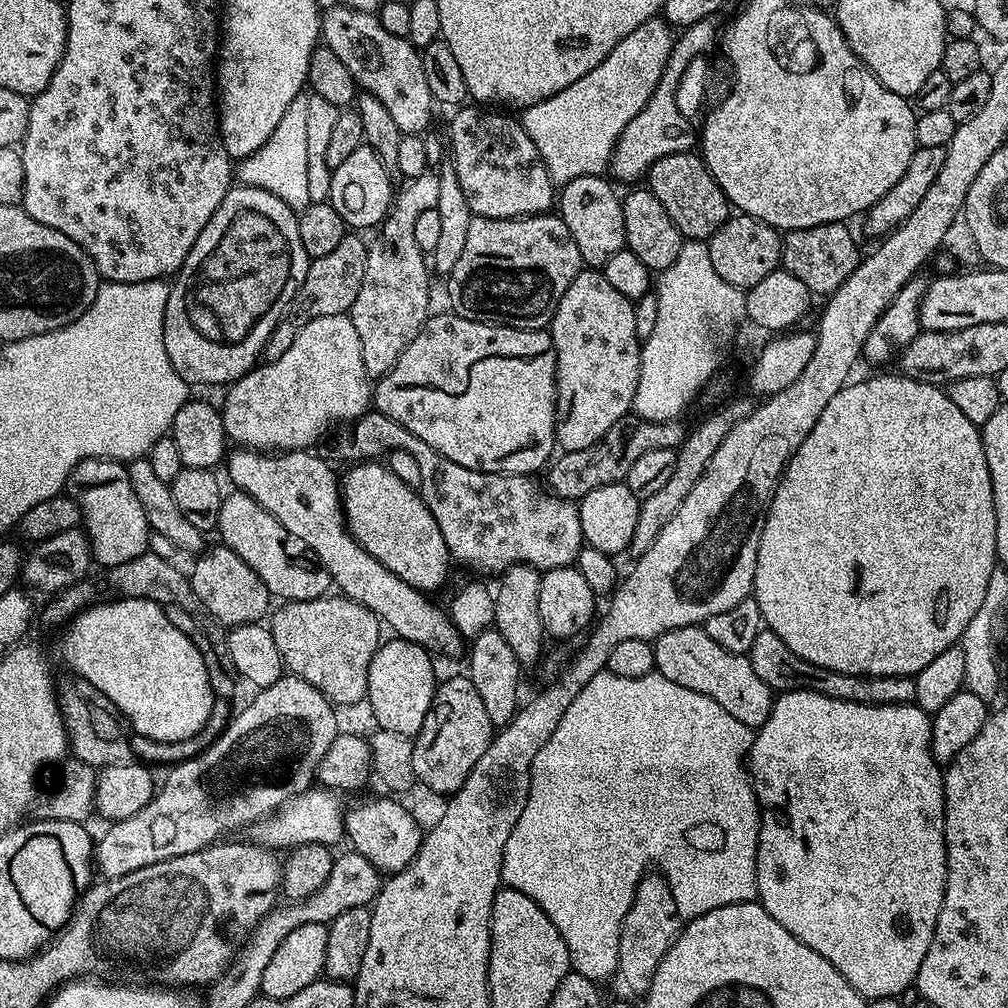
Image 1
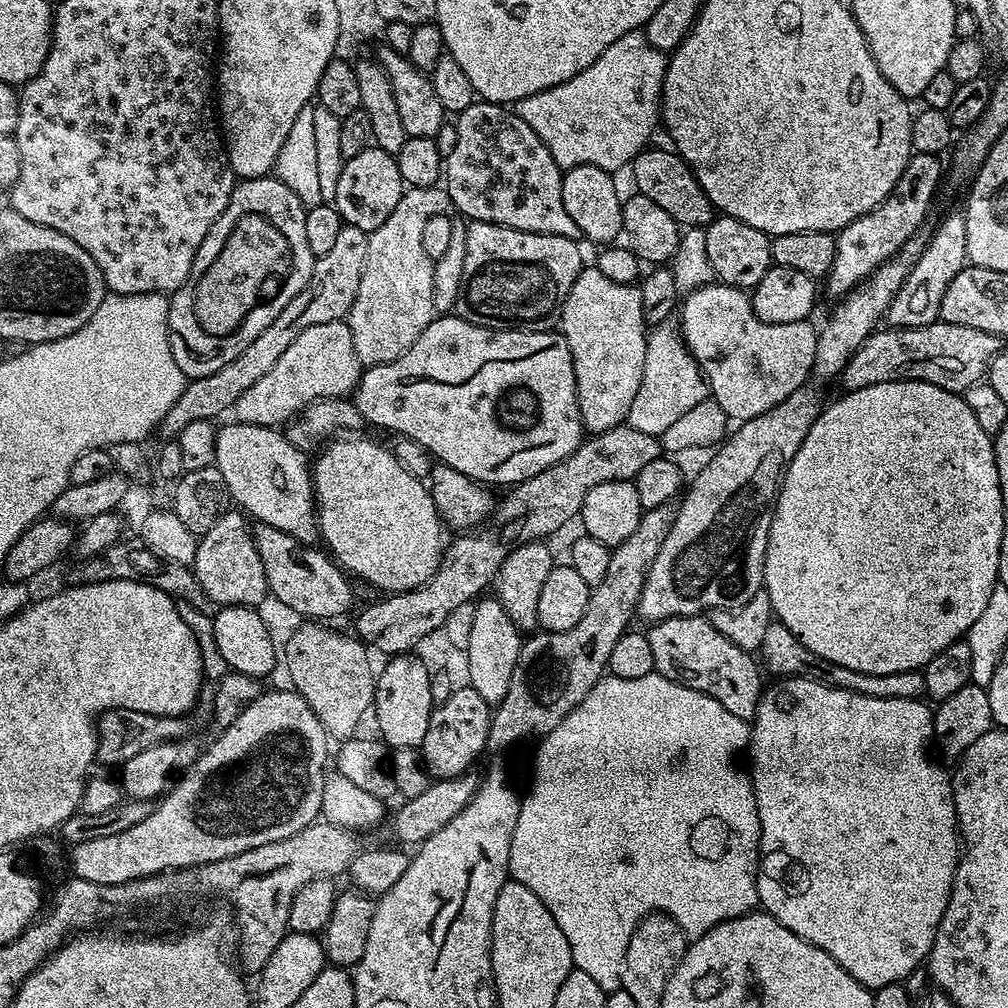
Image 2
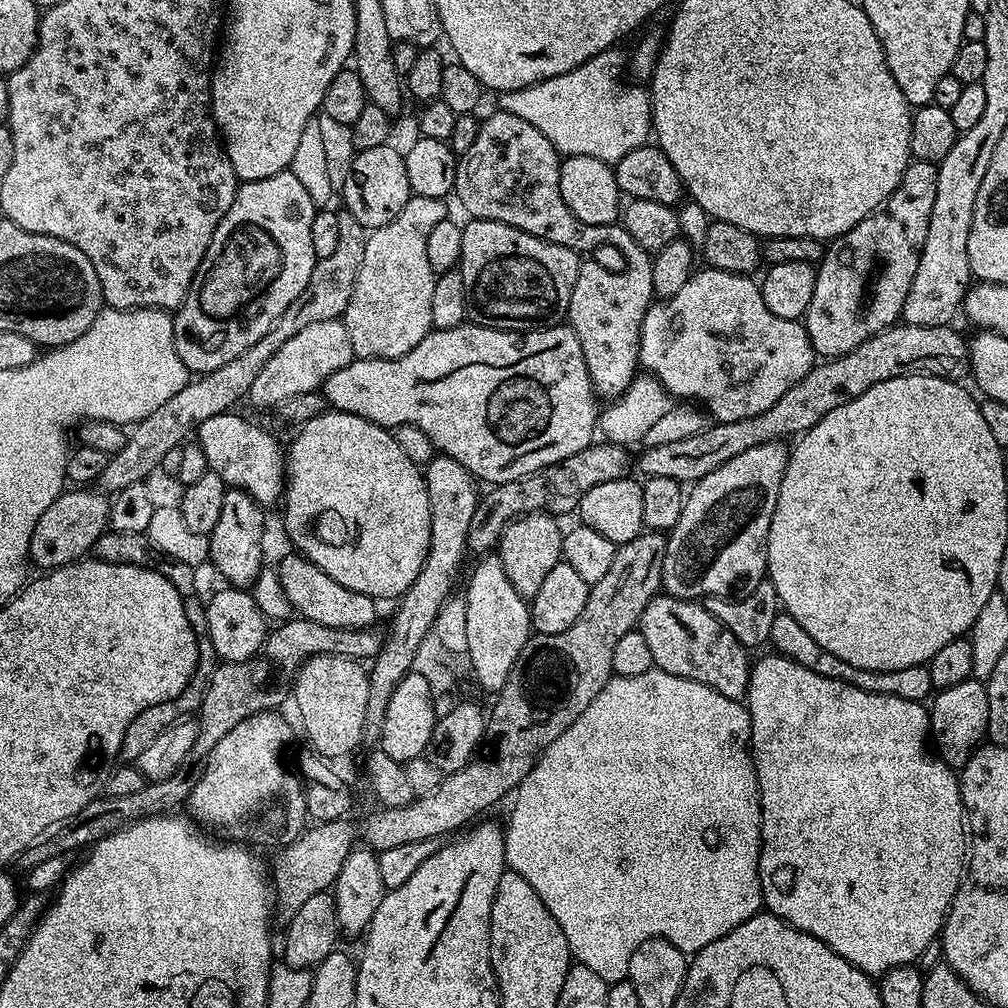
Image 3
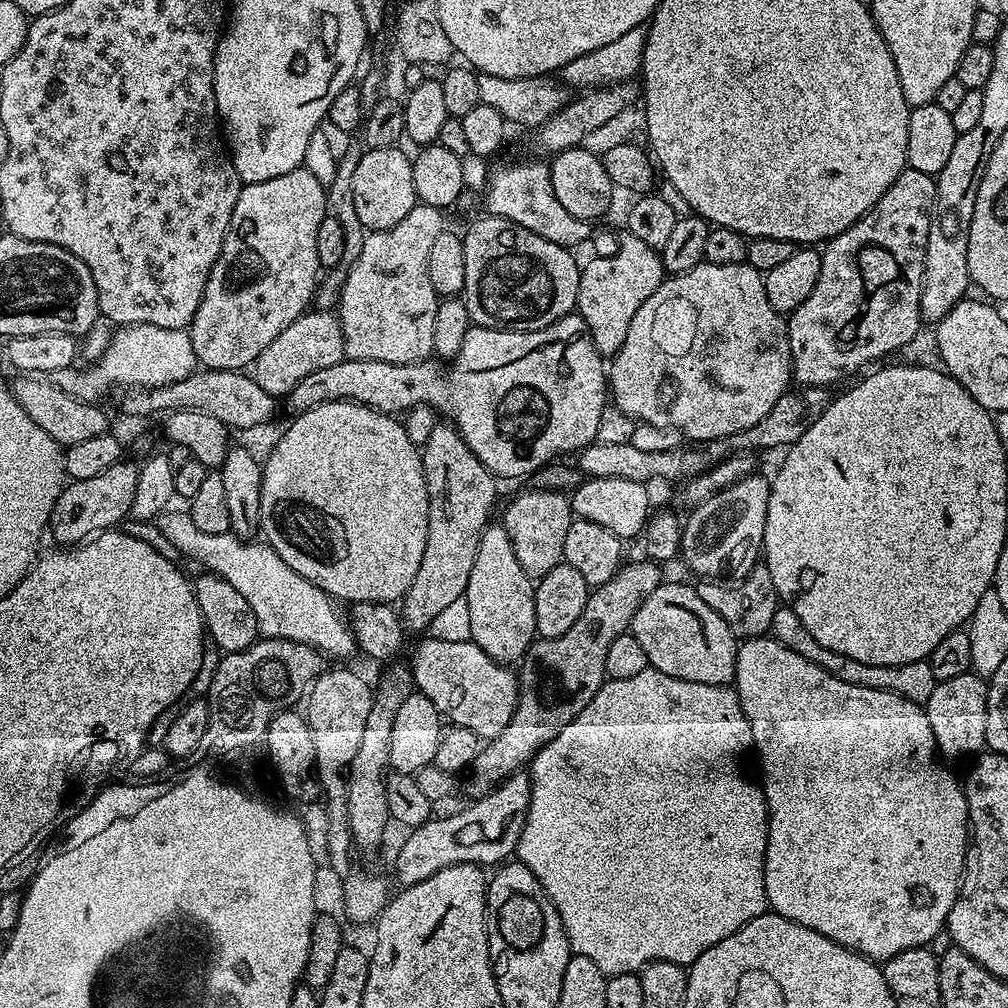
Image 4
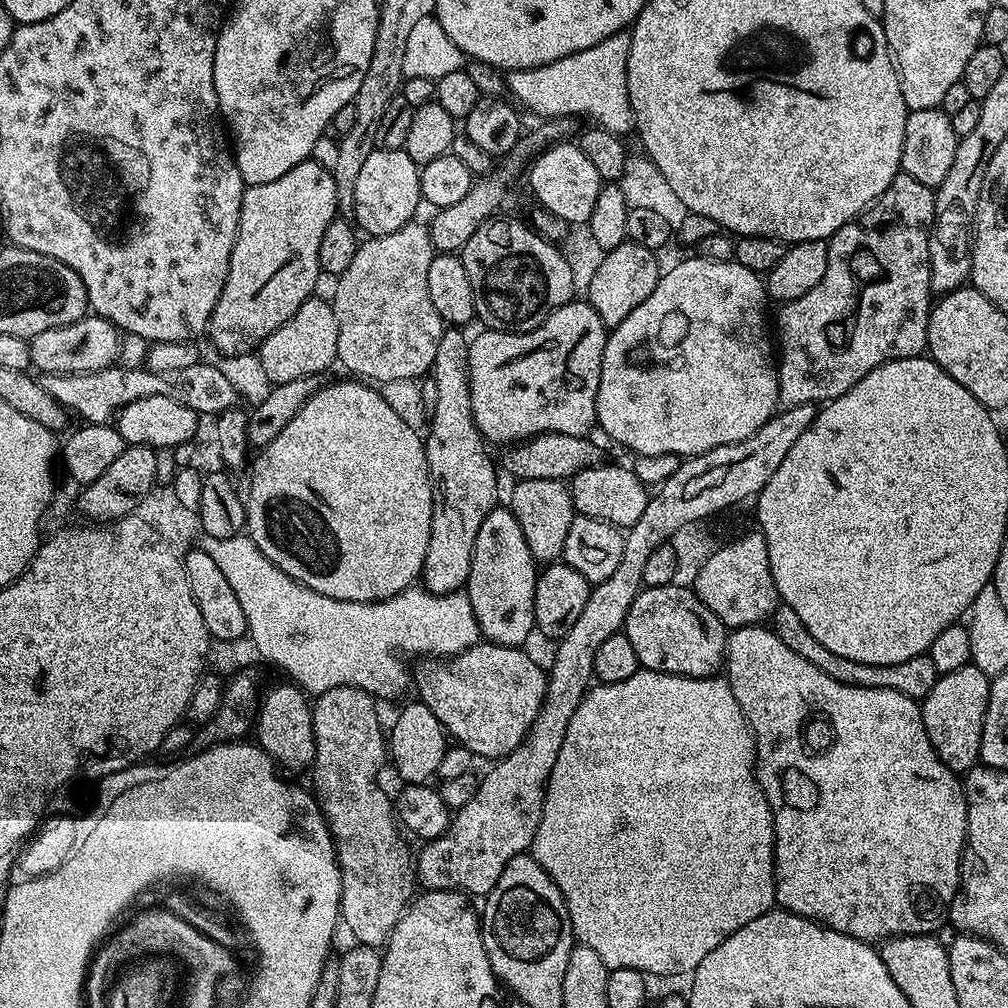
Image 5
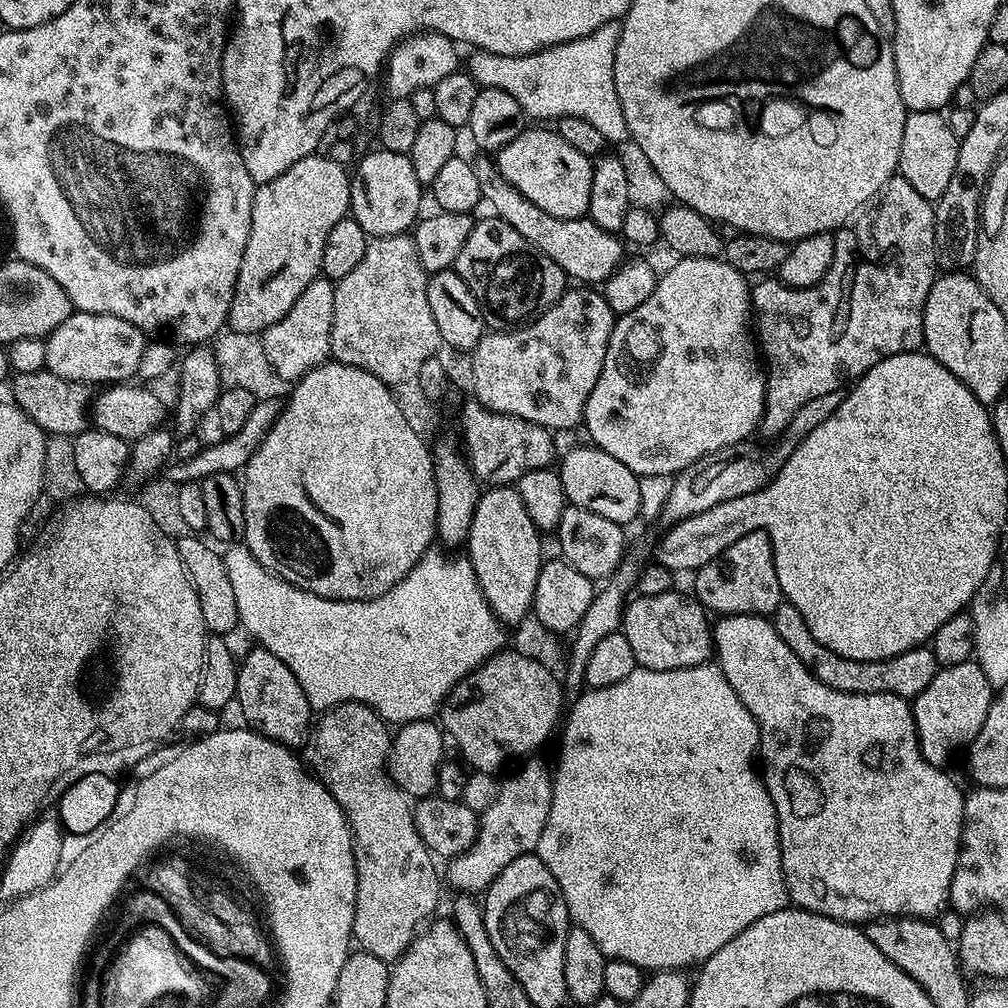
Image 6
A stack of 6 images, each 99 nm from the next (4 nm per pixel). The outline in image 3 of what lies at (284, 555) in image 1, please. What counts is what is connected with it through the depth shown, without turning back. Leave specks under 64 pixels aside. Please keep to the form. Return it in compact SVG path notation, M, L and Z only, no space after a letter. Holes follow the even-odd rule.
M291 555L281 558L278 575L289 609L297 617L335 628L370 628L377 623L378 604L372 597L358 594L358 590L346 590L346 586L338 586L338 582L334 582L334 578L330 578L330 574L323 572L317 564L312 564L302 555Z

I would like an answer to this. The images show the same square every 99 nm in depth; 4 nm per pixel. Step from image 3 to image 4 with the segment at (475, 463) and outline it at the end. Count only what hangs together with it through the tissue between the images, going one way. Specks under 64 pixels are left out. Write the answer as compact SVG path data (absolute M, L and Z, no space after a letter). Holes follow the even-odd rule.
M579 314L563 316L550 326L533 332L503 332L497 328L472 326L466 338L462 338L458 354L447 366L436 358L418 360L414 364L345 358L339 364L306 374L306 378L288 392L286 403L292 414L309 412L320 404L339 400L352 400L375 412L389 414L403 414L409 408L428 404L441 417L451 421L478 462L482 462L493 476L501 481L531 477L545 464L567 457L564 456L567 452L579 453L581 448L596 440L598 422L602 422L602 414L610 400L610 389L605 357L596 349L587 330L586 322Z

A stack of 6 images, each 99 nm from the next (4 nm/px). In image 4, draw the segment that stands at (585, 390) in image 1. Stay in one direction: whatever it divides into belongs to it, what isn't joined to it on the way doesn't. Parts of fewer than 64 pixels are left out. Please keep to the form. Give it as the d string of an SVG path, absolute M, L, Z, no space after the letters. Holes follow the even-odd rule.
M622 242L618 246L618 254L610 258L593 255L592 261L580 269L575 311L586 322L589 338L605 358L615 356L626 340L626 316L620 312L637 312L642 302L646 302L646 298L650 298L662 283L661 253L655 248L644 248L641 253L640 264L636 260L628 260L628 244Z

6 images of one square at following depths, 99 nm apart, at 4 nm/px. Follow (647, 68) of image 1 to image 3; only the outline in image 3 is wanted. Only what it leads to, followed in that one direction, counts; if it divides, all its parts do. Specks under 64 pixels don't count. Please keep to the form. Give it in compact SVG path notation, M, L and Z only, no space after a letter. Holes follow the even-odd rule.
M619 47L607 48L602 54L590 58L582 66L558 78L546 78L534 86L522 90L499 93L498 108L517 115L550 140L561 157L585 156L598 158L602 162L615 165L616 161L626 158L626 154L635 148L643 148L649 143L652 131L652 101L647 87L635 83L624 84L626 76L626 56Z

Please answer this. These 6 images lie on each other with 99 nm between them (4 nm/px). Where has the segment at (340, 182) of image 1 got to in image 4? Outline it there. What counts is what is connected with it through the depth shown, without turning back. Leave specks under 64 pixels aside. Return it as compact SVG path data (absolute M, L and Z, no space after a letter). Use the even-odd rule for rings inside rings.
M403 147L368 148L361 151L358 170L354 170L354 211L358 213L358 222L368 232L381 232L390 230L390 226L398 226L406 214L418 203L414 190L414 174L412 173L412 161L409 153L403 152Z

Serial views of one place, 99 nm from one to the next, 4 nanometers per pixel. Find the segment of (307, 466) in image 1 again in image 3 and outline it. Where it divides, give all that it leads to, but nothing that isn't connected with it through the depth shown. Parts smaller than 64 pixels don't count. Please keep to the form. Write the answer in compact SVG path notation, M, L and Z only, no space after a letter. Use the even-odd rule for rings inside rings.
M229 410L222 414L214 414L214 418L206 418L200 427L196 429L194 436L200 445L202 454L206 454L206 462L209 469L217 472L224 479L228 488L243 488L256 499L257 504L269 506L268 504L279 505L284 494L286 483L286 452L281 441L277 440L267 427L255 424L244 416L239 416L239 411Z

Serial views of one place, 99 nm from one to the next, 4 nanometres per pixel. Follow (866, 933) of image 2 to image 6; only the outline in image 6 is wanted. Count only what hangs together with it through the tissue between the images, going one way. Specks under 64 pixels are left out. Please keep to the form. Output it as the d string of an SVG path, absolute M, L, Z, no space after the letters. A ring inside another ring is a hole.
M738 614L737 616L722 616L712 624L712 647L714 649L715 663L719 664L722 674L726 674L726 682L730 682L730 686L734 686L734 694L738 694L738 698L742 698L742 706L746 706L746 710L750 710L750 714L760 723L760 746L758 749L759 759L764 759L764 768L762 767L762 779L768 787L770 798L774 802L774 810L778 818L778 834L780 835L780 857L782 858L782 870L784 871L784 881L788 887L789 901L797 908L805 908L807 912L817 912L826 918L834 918L841 920L843 924L855 924L857 926L867 925L874 920L882 920L885 918L895 918L898 916L912 916L915 920L932 920L936 918L943 908L948 904L948 895L950 894L950 886L954 878L954 870L956 864L960 861L960 835L964 829L964 798L965 793L960 792L960 788L944 773L943 767L926 762L926 758L920 753L920 743L918 742L918 734L916 733L916 723L914 722L914 714L912 713L912 704L905 697L895 696L894 694L846 694L842 690L834 690L830 686L826 686L826 682L818 682L818 678L814 678L814 674L810 674L810 670L806 670L806 666L802 666L802 662L798 662L798 654L794 654L794 650L790 650L790 646L786 646L786 642L782 642L782 638L778 638L778 634L774 630L771 619L766 616L747 616L746 614Z

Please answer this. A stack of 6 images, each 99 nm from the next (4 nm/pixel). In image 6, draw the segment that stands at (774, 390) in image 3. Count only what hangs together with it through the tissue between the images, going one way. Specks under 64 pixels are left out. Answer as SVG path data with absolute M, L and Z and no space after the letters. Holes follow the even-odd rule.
M685 256L675 261L677 264L668 273L661 275L656 281L654 294L637 306L634 310L623 313L612 328L610 342L607 343L606 358L603 359L602 372L595 382L593 390L584 407L583 425L586 426L595 447L614 454L618 462L630 466L635 476L646 474L666 474L675 477L683 468L689 468L694 462L701 460L706 454L714 454L731 444L742 444L749 439L752 431L761 427L764 418L764 395L766 394L766 368L758 351L758 340L754 335L754 313L752 311L752 293L749 281L741 272L734 270L723 260L710 258L694 258Z

